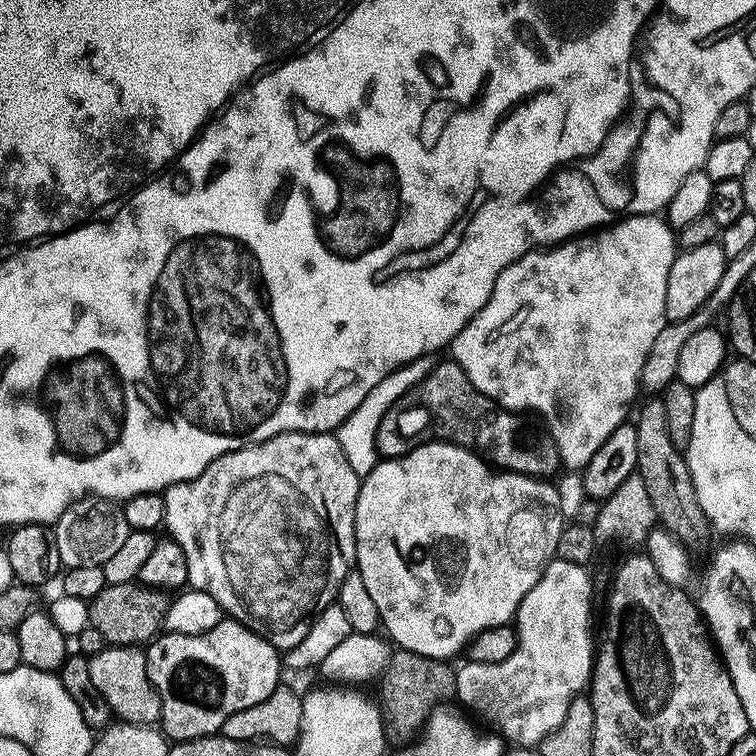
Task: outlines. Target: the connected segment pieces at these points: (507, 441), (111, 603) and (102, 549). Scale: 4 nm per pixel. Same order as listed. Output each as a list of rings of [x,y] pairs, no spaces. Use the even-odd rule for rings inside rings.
[[[437,363],[432,375],[412,388],[382,420],[377,450],[384,460],[396,460],[425,444],[443,442],[475,452],[497,469],[515,472],[517,476],[552,478],[556,471],[561,471],[558,446],[547,427],[536,429],[528,424],[527,415],[509,412],[495,400],[489,400],[473,386],[460,364],[447,363]]]
[[[139,582],[123,584],[122,586],[109,584],[106,590],[102,590],[102,594],[98,594],[98,598],[94,598],[90,602],[90,628],[102,634],[106,644],[114,648],[147,646],[164,632],[169,603],[169,593],[160,592],[157,588],[148,588],[145,584]]]
[[[85,498],[66,510],[54,525],[60,563],[65,569],[78,566],[103,568],[114,554],[130,538],[132,527],[126,522],[126,514],[119,503],[99,498]]]

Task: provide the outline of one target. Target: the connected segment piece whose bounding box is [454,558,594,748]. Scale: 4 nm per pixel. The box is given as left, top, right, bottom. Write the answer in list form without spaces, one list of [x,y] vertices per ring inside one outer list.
[[[555,559],[548,565],[547,570],[542,574],[542,578],[538,582],[538,586],[534,586],[534,590],[530,590],[530,594],[526,594],[526,598],[522,602],[522,606],[516,612],[514,627],[516,629],[516,649],[514,654],[510,654],[510,658],[506,658],[504,662],[497,664],[473,664],[465,663],[465,668],[461,672],[457,671],[454,676],[454,692],[460,700],[468,708],[473,708],[480,716],[485,716],[490,723],[493,724],[495,731],[509,745],[519,746],[521,748],[536,748],[550,734],[554,734],[554,730],[558,730],[558,726],[562,726],[562,722],[566,722],[566,714],[570,714],[570,706],[576,697],[581,695],[591,685],[592,674],[594,671],[594,640],[592,644],[592,580],[588,577],[590,574],[588,568],[582,566],[574,566],[570,562],[562,559]]]

